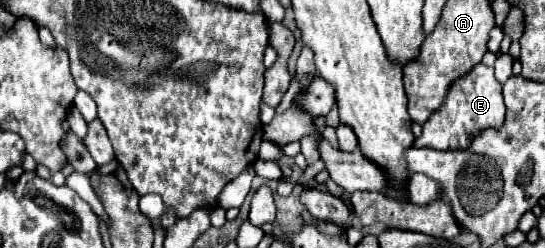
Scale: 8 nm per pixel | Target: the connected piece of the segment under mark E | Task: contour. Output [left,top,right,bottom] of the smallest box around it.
[414,64,504,150]

